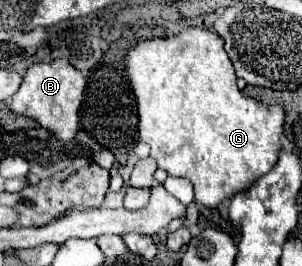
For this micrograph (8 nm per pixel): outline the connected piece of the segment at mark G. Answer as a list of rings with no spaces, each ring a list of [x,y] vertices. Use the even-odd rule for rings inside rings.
[[[190,27],[186,31],[182,31],[176,37],[168,37],[168,39],[152,39],[152,41],[140,41],[134,49],[130,49],[128,57],[126,57],[126,69],[128,69],[128,77],[132,81],[132,89],[138,101],[138,115],[140,115],[140,139],[144,143],[150,145],[150,157],[158,163],[160,169],[168,171],[168,175],[172,177],[188,177],[194,185],[196,191],[196,201],[214,209],[218,207],[224,199],[232,199],[236,193],[242,193],[244,189],[248,189],[258,177],[262,177],[264,173],[268,173],[276,161],[278,161],[278,153],[282,151],[282,135],[284,135],[284,109],[278,105],[264,105],[262,101],[256,101],[252,97],[246,97],[240,93],[240,89],[236,87],[236,75],[234,75],[234,67],[232,61],[228,57],[228,53],[224,51],[222,45],[222,37],[210,29],[204,27]]]

